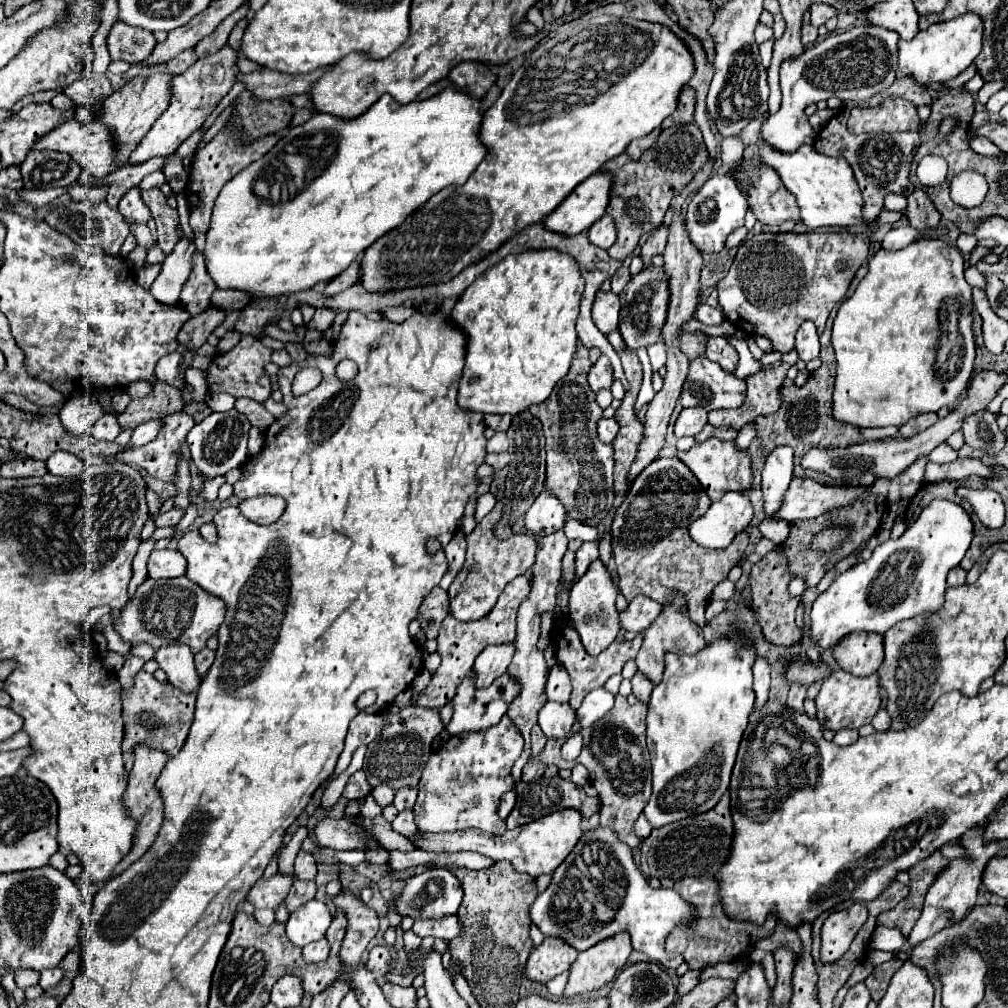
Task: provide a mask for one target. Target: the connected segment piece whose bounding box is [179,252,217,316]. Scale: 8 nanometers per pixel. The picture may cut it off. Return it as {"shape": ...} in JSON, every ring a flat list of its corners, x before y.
{"shape":[[195,252,193,272,191,272,187,284,183,286,179,300,195,316,195,314,203,312,205,308,209,308,211,296,215,290,217,290,217,284,213,284,213,280,209,278,209,272,205,268,205,260]]}

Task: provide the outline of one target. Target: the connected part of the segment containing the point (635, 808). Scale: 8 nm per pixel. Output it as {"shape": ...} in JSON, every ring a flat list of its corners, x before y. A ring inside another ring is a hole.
{"shape":[[615,696,615,706,597,724,581,728,573,724,575,734,583,734,583,750,573,764,583,764,589,770,591,784,599,792,601,800,601,826,613,828,617,838,627,846,637,846,639,838,633,832,633,822,643,812,651,796,651,766,649,750,645,744,645,716,647,704,637,702,631,706,625,696]]}

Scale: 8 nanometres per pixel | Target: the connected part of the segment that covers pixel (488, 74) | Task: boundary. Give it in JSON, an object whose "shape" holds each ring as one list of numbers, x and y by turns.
{"shape":[[461,62,449,72,449,80,459,88,469,88,473,96,485,96,495,82,495,74,483,62]]}

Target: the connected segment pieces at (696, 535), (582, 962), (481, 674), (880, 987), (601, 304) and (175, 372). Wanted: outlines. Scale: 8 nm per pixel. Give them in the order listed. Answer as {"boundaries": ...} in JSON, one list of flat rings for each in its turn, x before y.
{"boundaries":[[[727,492,721,500,689,526,691,538,703,548,727,548,753,518,753,506,745,494]],[[619,932,617,936,609,936,609,940,581,952,571,964,565,996,587,994,605,986,625,966,631,950,629,932]],[[501,644,501,646,485,648,477,656,473,672,471,672,473,680,477,680,477,688,479,686,489,686,489,682,497,680,497,676,503,676,509,662,511,662,513,652,515,652,513,644]],[[893,958,885,964,875,966,875,970,865,978,865,986,869,988,871,998,875,1002,879,1002,885,996,885,990,887,990,892,976,901,968,903,963,904,961]],[[597,292,597,300,593,304,593,322,605,336,617,330,619,310,619,296,615,296,613,292]],[[173,352,169,356,163,356,157,362,155,372,163,382,173,384,177,388,183,388,183,374,179,372,179,364,181,364,181,352]]]}

